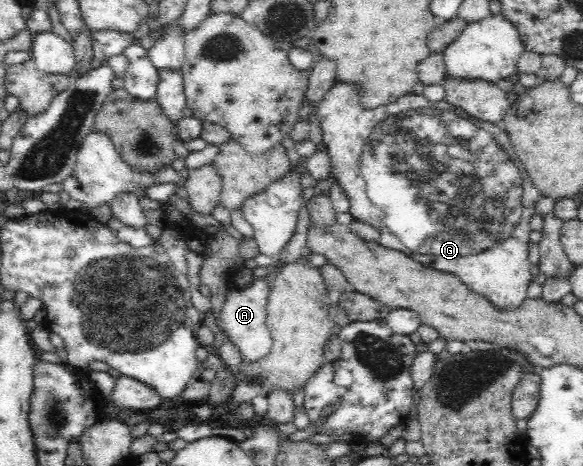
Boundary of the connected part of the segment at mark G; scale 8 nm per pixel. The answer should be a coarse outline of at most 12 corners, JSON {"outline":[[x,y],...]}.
{"outline":[[423,95],[318,104],[378,243],[496,308],[541,194],[506,133]]}

